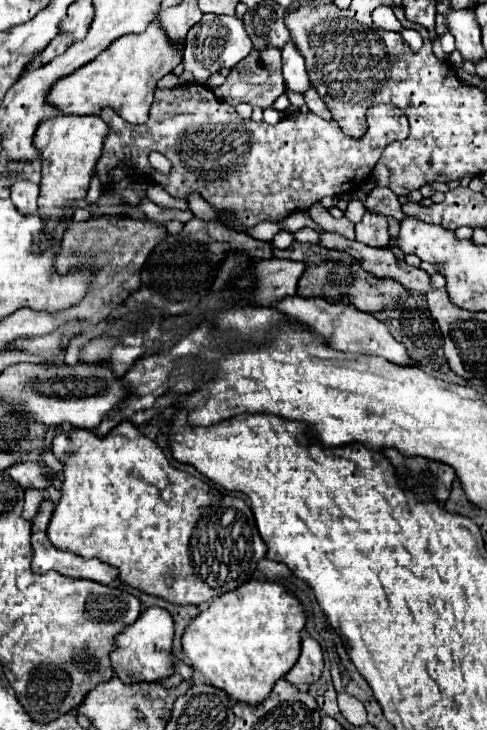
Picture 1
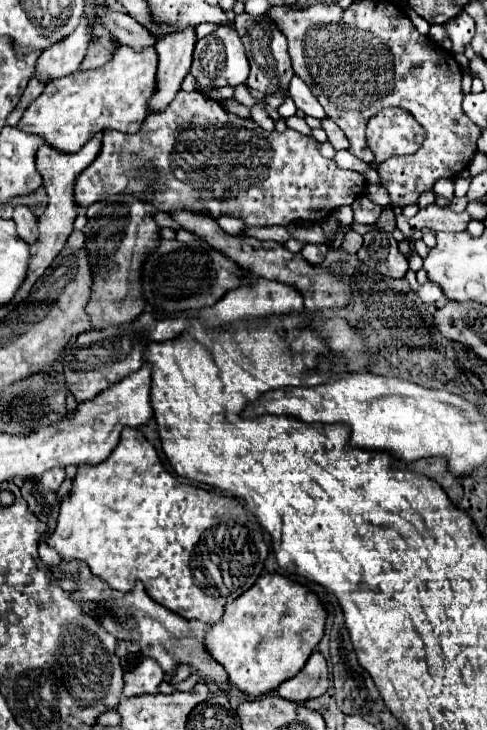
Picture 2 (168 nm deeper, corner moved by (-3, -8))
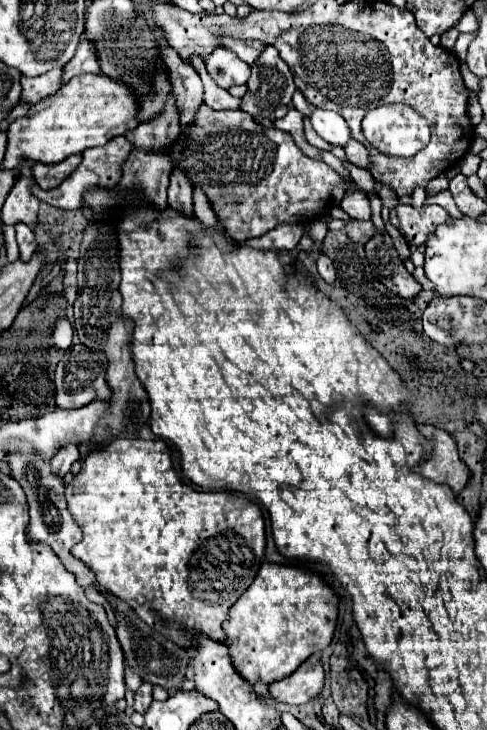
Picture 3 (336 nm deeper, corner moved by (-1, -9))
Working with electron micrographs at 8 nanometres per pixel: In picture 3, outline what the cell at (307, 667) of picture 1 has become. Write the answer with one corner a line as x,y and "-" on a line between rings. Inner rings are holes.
311,655
289,677
269,683
269,693
273,699
281,703
303,705
321,693
323,679
325,679
325,673
323,673
319,655

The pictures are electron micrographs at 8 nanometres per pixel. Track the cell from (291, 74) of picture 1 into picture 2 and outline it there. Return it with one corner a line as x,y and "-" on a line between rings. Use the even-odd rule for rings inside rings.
295,74
291,78
291,84
289,84
289,96
293,98
295,106
301,108
307,116
315,116
315,118
325,118
327,114
323,112
321,104
317,102
317,98
311,94
309,86

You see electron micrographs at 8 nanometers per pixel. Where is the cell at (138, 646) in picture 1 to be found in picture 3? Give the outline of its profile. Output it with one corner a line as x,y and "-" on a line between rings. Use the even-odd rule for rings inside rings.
143,683
141,687
139,687
139,691
135,693
135,705
133,705
133,709
137,711
137,713
145,713
147,709
149,709
149,705
151,705
151,701
153,701
153,697
151,697
151,685
149,683

